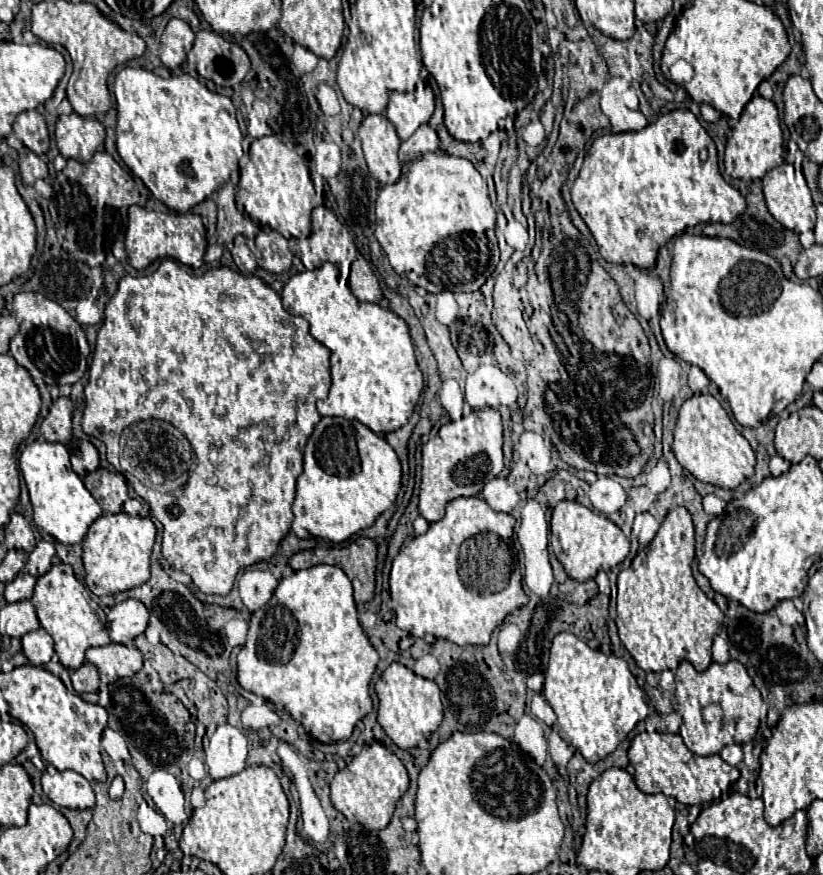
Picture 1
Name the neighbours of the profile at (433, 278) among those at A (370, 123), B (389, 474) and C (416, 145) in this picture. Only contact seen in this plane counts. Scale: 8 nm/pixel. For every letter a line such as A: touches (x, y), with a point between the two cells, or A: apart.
A: touches (396, 180)
B: apart
C: touches (420, 156)

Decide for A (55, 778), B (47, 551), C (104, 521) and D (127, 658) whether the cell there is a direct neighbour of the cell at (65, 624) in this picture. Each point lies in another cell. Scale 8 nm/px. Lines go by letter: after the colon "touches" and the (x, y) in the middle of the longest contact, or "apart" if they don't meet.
A: apart
B: touches (44, 573)
C: touches (90, 591)
D: touches (94, 646)

